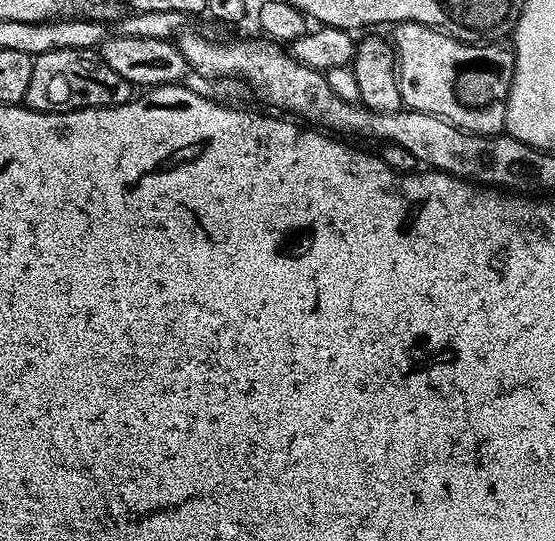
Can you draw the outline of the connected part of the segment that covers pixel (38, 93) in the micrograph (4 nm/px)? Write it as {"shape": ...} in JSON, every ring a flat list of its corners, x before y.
{"shape":[[54,49,50,53,35,56,32,61,30,86,26,89,24,103,31,111,81,111,91,107,117,107,133,98,134,88,126,77,114,73,110,65,95,50]]}

